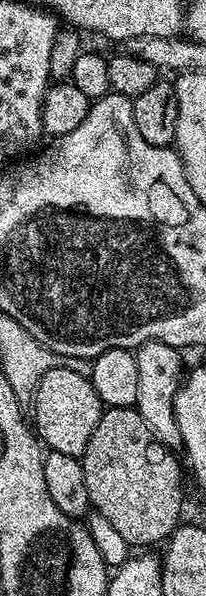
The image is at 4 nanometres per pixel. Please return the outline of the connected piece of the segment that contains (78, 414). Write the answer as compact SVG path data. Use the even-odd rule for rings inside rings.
M62 364L41 376L33 399L34 408L33 429L39 435L39 441L47 450L65 452L65 456L74 458L79 458L85 452L89 436L93 436L93 428L97 428L97 420L101 420L105 409L90 378L81 376L81 372L70 371Z

